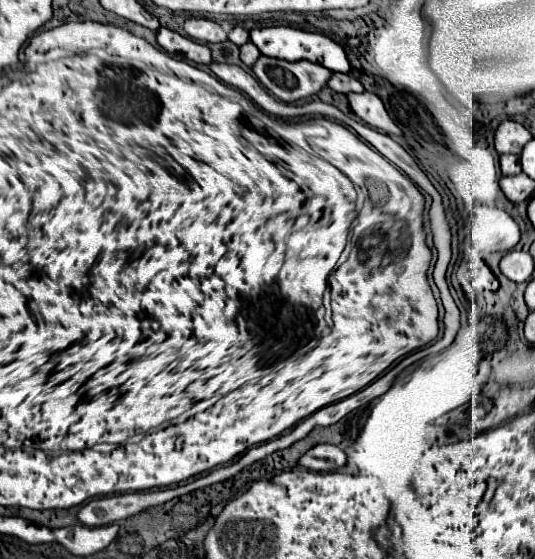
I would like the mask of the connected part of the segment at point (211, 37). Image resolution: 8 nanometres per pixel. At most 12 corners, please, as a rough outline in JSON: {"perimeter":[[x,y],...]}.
{"perimeter":[[188,19],[188,37],[204,43],[226,41],[228,33],[212,19]]}

